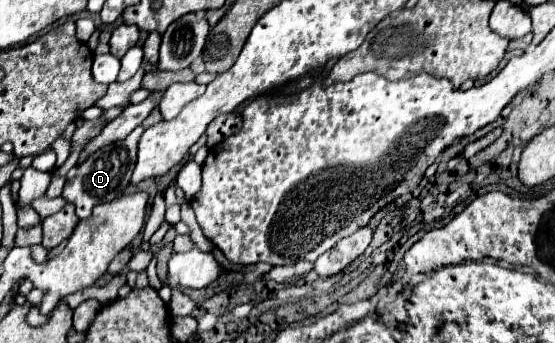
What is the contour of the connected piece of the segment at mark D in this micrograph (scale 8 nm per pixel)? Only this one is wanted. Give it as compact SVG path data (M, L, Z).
M136 127L126 139L112 143L108 147L102 147L96 151L96 155L90 155L82 165L76 165L68 171L66 175L66 185L62 189L62 199L76 205L76 215L80 219L86 219L92 215L94 205L106 203L116 199L128 185L130 185L130 175L136 165L136 149L138 149L138 139L144 133L144 127Z

